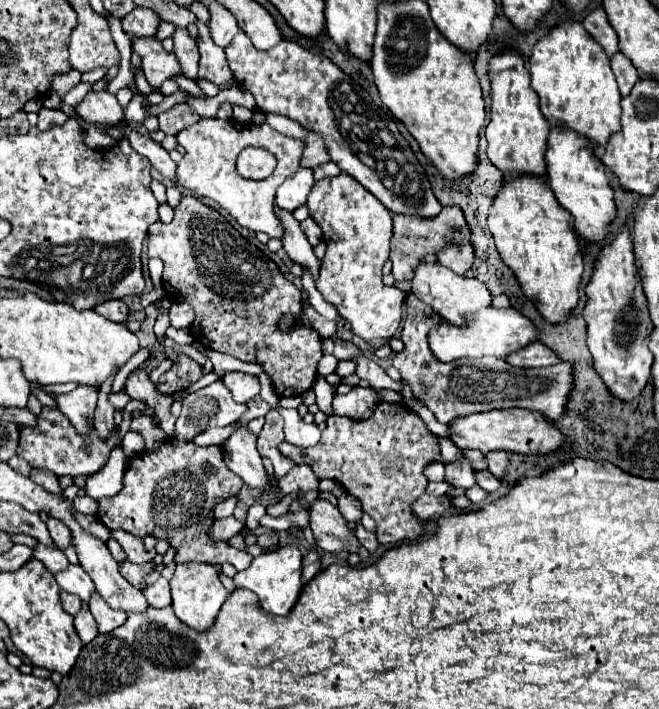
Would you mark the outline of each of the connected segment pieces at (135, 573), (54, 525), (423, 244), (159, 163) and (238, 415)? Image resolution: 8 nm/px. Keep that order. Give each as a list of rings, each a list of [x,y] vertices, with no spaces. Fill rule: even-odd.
[[[122,561],[120,563],[120,573],[126,581],[130,581],[134,587],[142,587],[144,579],[156,569],[156,563],[154,561],[148,561],[148,563],[142,563],[142,565],[136,565],[136,563],[130,563],[130,561]]]
[[[48,517],[48,531],[50,531],[50,537],[54,539],[54,543],[64,551],[68,545],[70,545],[70,529],[66,529],[66,525],[62,525],[62,521],[54,519],[54,517]]]
[[[458,205],[442,207],[440,215],[424,219],[410,215],[394,215],[394,237],[392,237],[392,253],[390,259],[394,263],[392,275],[396,281],[412,281],[414,269],[424,261],[426,255],[436,255],[440,265],[446,265],[458,275],[464,275],[474,265],[474,245],[470,241],[472,233],[466,225],[462,209]]]
[[[124,129],[124,135],[130,139],[130,145],[134,147],[134,151],[144,155],[152,163],[152,167],[162,173],[164,179],[168,179],[172,185],[178,183],[178,175],[176,175],[178,165],[170,159],[168,151],[162,145],[158,145],[156,141],[148,139],[148,137],[142,137],[140,133],[130,131],[130,129]]]
[[[222,381],[190,393],[182,401],[182,413],[176,419],[174,439],[192,441],[198,433],[210,427],[226,427],[238,423],[246,413],[246,405],[232,399]]]

